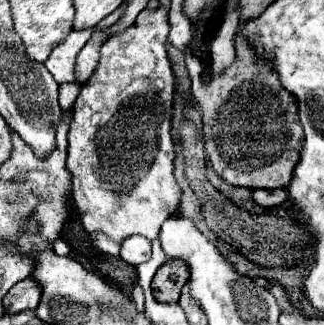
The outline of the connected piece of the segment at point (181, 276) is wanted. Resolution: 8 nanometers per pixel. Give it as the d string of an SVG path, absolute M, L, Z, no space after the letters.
M166 261L152 279L152 293L162 303L176 303L180 297L180 289L188 281L188 271L184 263Z

